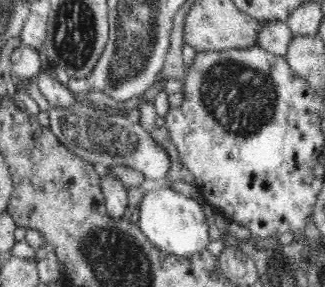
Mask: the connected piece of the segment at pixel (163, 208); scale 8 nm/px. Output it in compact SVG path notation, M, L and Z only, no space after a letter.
M171 183L148 191L139 206L139 227L152 245L181 259L195 257L210 244L208 221L200 201L188 198L170 188Z

